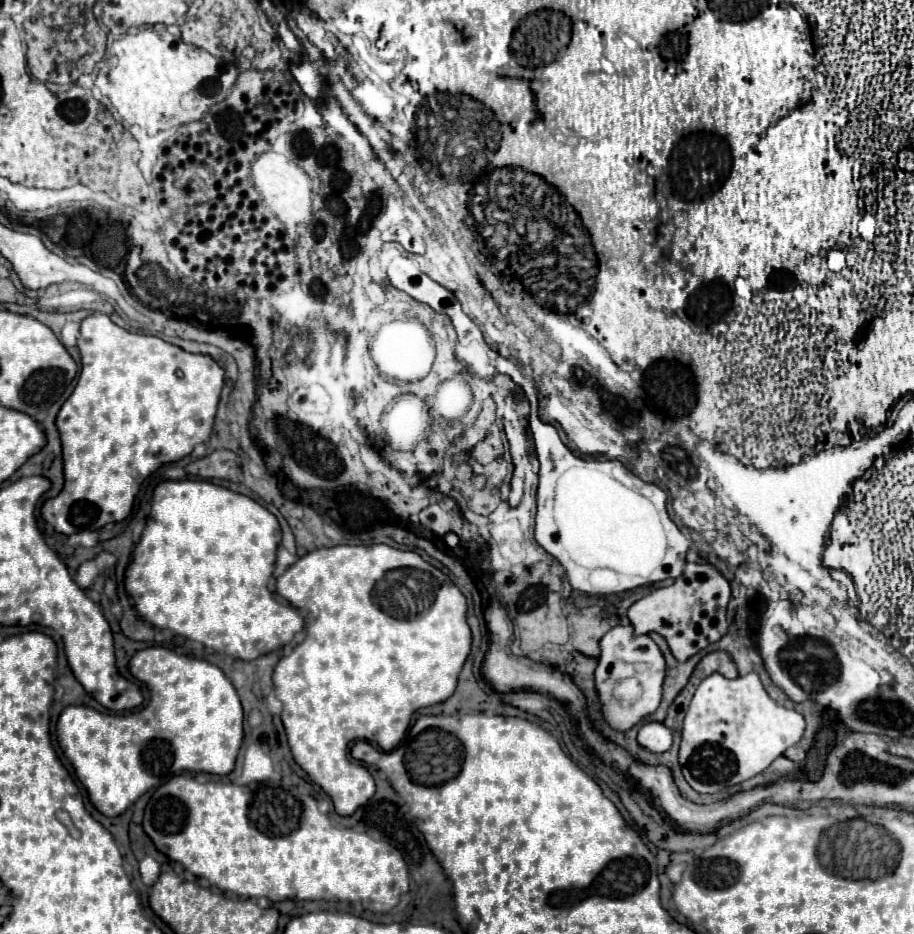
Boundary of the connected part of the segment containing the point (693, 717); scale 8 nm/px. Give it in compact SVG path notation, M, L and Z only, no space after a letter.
M712 673L700 681L684 719L682 773L698 793L718 793L768 769L776 757L802 739L804 729L804 717L798 711L776 705L762 687L758 673L736 679Z

